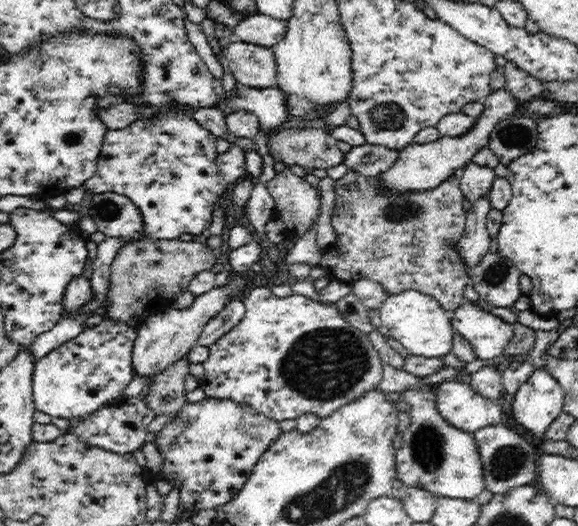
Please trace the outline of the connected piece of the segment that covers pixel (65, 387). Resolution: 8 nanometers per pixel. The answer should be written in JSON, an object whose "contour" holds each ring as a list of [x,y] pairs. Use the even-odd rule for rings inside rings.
{"contour":[[[105,316],[99,324],[84,327],[77,337],[40,359],[32,375],[36,411],[71,420],[89,415],[103,405],[121,399],[125,388],[136,376],[133,367],[136,331],[133,325]]]}

